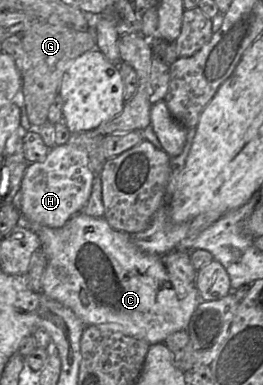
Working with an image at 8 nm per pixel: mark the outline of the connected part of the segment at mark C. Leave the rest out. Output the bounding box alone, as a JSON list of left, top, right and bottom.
[19,211,200,345]

